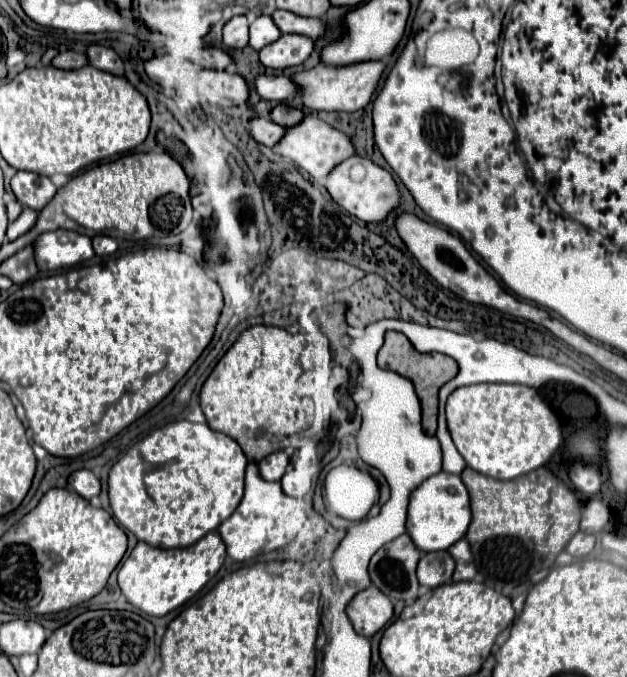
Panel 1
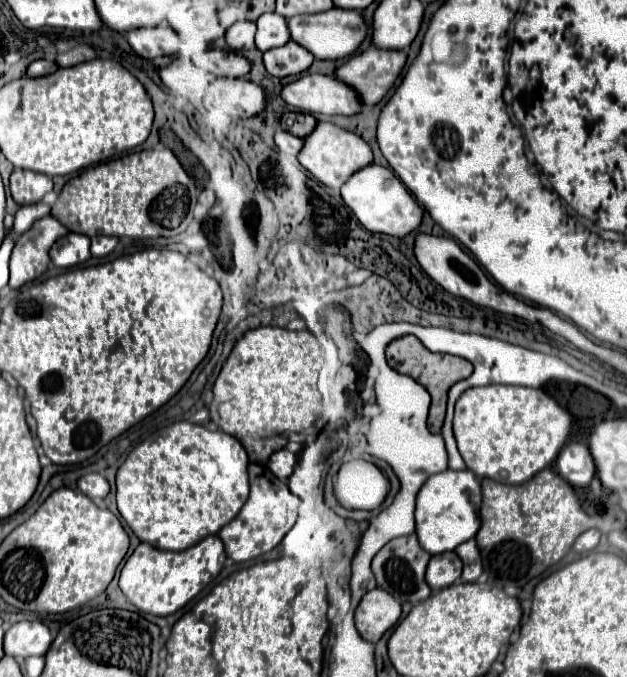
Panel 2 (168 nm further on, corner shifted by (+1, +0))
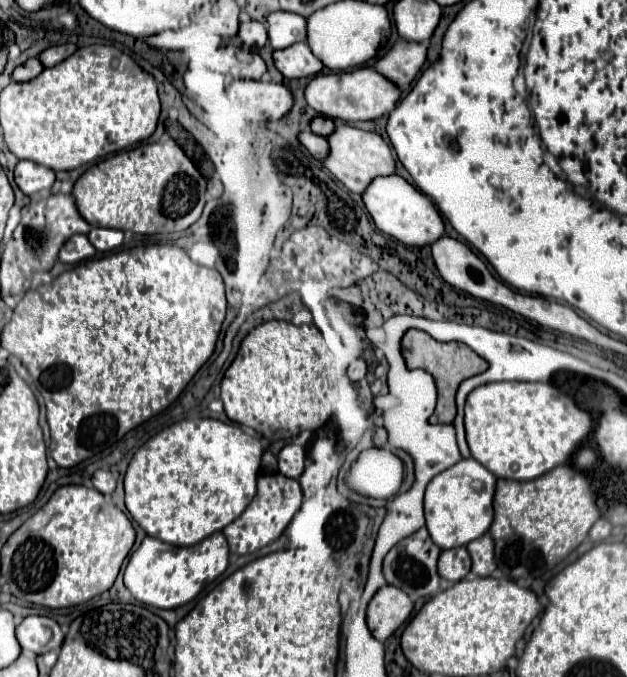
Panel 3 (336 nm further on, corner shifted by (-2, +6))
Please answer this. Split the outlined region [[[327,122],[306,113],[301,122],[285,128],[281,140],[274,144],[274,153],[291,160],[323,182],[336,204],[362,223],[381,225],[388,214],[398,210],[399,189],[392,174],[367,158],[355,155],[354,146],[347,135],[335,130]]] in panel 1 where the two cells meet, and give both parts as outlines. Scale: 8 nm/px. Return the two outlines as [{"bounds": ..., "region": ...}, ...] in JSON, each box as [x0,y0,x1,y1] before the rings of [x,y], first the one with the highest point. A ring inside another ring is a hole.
[{"bounds":[274,113,355,182],"region":[[[306,113],[301,122],[285,128],[281,140],[277,141],[277,144],[274,144],[274,153],[278,156],[283,156],[282,159],[289,158],[299,168],[303,168],[305,172],[308,172],[312,178],[318,180],[318,182],[323,182],[331,170],[336,168],[337,164],[355,155],[354,146],[352,146],[347,135],[335,129],[327,124],[327,122],[324,122],[324,120]]]},{"bounds":[323,155,400,225],"region":[[[353,155],[342,160],[323,183],[336,204],[361,224],[371,222],[381,225],[388,214],[398,210],[400,191],[392,174],[362,156]]]}]

